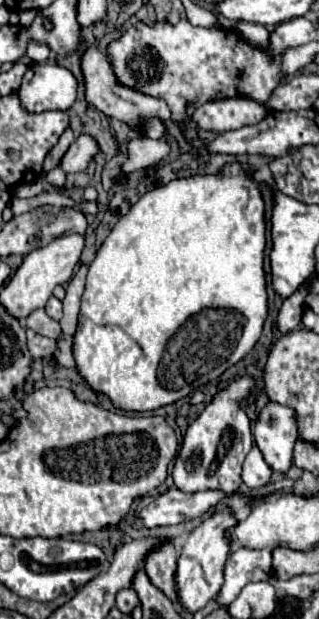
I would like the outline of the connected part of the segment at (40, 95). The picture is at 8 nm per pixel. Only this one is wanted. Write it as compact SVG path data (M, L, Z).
M32 63L16 93L26 113L66 111L76 99L76 79L60 65Z

